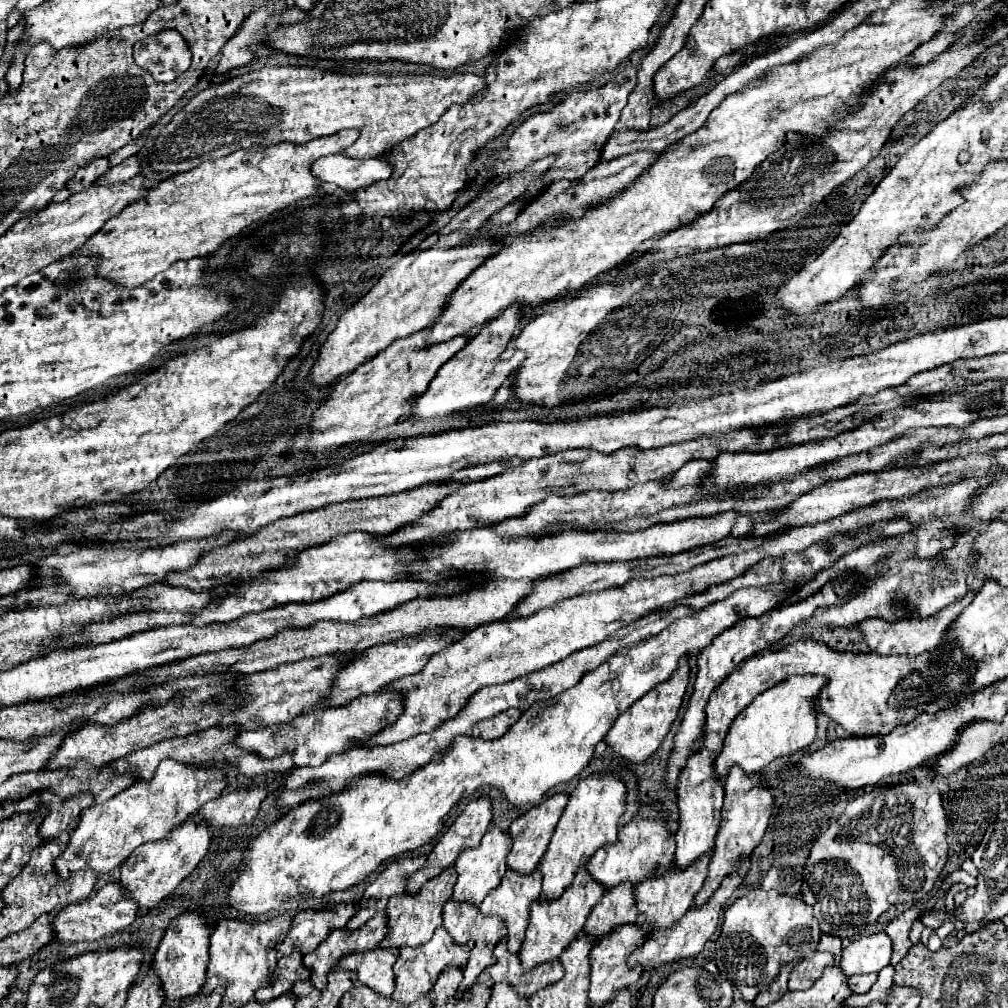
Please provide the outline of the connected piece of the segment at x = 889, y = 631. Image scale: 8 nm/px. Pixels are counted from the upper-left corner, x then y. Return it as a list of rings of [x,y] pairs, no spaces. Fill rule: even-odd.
[[[969,593],[967,599],[955,601],[953,605],[941,609],[939,613],[927,617],[927,619],[911,619],[911,621],[893,621],[887,623],[883,619],[865,619],[863,625],[863,637],[869,643],[869,649],[879,655],[919,655],[923,651],[931,651],[941,645],[941,635],[949,627],[949,623],[967,607],[967,601],[973,599],[975,593]]]

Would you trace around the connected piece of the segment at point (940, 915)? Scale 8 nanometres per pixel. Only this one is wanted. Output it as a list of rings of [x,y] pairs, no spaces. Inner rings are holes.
[[[925,911],[925,913],[921,915],[921,921],[923,921],[925,927],[929,927],[929,929],[937,929],[945,919],[949,919],[949,917],[945,915],[945,911]]]

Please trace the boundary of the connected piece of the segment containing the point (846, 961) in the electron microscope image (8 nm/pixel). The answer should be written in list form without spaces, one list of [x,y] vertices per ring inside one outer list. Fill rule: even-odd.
[[[881,931],[843,947],[839,967],[847,975],[879,973],[885,965],[889,965],[891,955],[893,955],[893,941],[889,939],[887,933]]]

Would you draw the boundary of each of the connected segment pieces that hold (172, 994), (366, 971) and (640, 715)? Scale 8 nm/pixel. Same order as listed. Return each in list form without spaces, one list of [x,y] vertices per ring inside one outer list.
[[[189,911],[173,919],[153,957],[153,971],[161,981],[165,1001],[179,1001],[197,995],[201,985],[205,983],[207,963],[209,963],[209,929],[205,925],[205,917],[199,915],[197,911]]]
[[[371,949],[361,953],[361,963],[357,965],[355,973],[357,979],[371,987],[379,995],[391,995],[393,993],[393,963],[397,961],[397,955],[393,949]]]
[[[681,663],[665,683],[651,689],[647,695],[635,701],[633,707],[629,707],[623,715],[619,715],[619,719],[613,723],[611,731],[605,737],[607,747],[615,751],[619,757],[623,757],[625,761],[643,763],[651,753],[657,751],[663,737],[669,733],[669,727],[675,721],[683,695],[687,691],[687,683],[689,683],[689,665]]]

